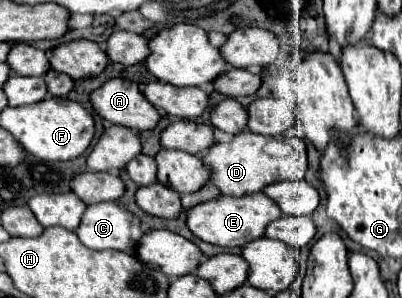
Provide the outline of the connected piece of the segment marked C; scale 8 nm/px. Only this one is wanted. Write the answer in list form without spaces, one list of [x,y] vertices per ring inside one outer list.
[[[100,202],[86,208],[76,234],[92,250],[130,252],[136,248],[144,230],[140,220],[120,204]]]

